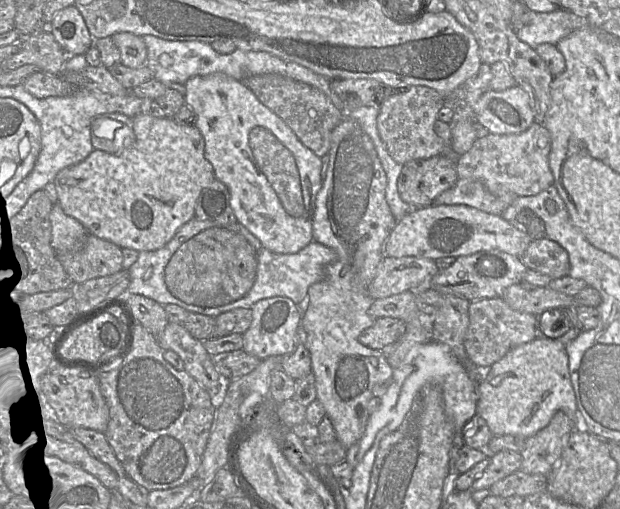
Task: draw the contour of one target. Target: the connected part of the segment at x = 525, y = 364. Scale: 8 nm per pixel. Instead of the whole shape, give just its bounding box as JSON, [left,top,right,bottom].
[476,338,584,438]

